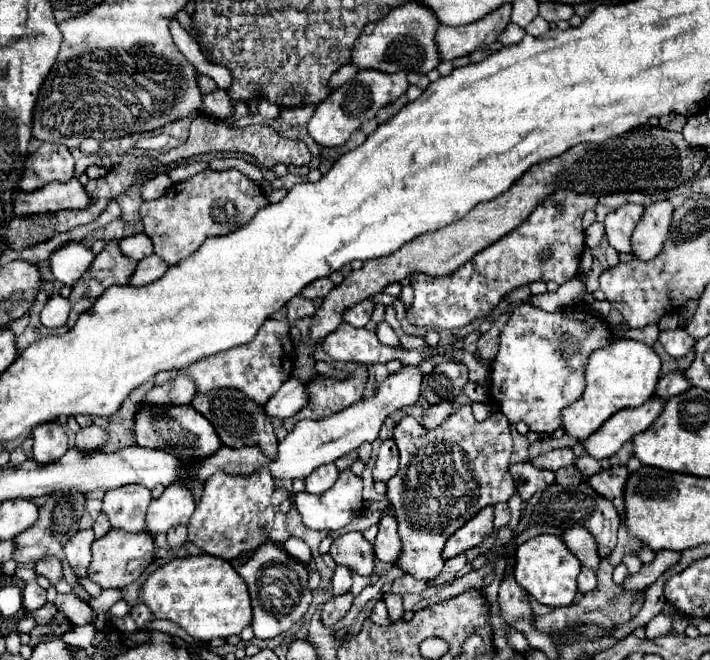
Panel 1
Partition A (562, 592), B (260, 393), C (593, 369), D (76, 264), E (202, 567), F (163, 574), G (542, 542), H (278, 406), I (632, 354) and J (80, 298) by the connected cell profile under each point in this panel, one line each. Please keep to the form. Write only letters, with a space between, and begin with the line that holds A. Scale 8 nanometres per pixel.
A G
B
C I
D
E F
H
J

